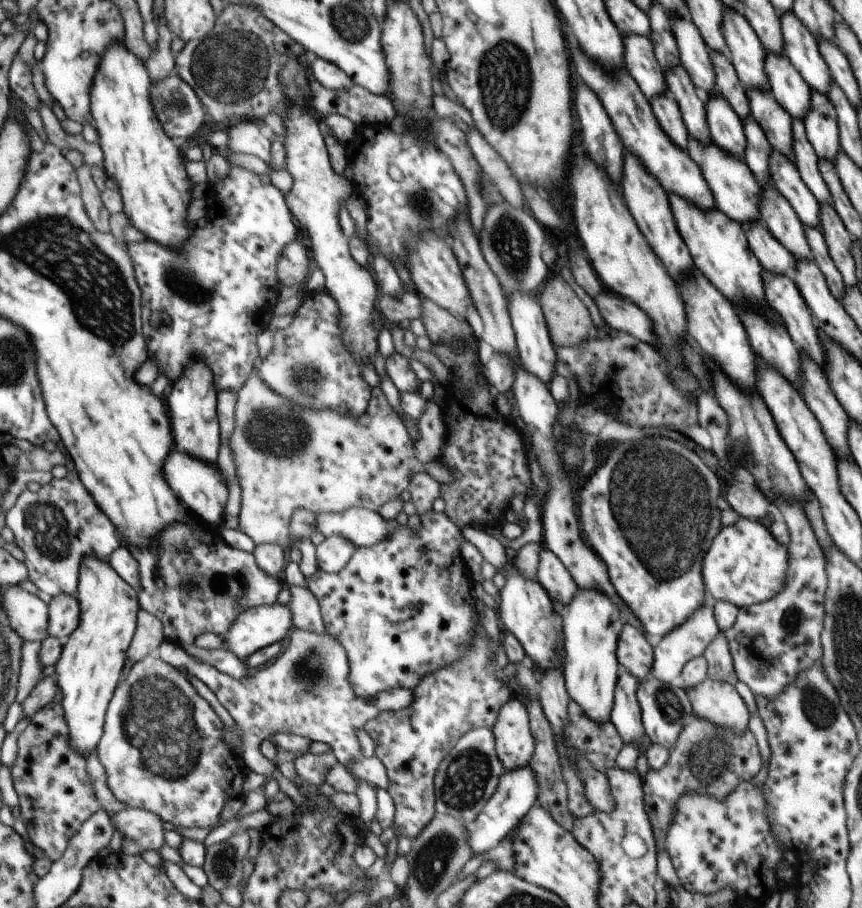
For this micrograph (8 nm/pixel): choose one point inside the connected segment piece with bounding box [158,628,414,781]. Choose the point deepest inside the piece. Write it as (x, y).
(307, 691)

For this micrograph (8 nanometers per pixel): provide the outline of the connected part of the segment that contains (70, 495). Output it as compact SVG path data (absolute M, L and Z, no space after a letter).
M68 471L63 479L52 479L48 485L43 485L36 492L24 489L18 496L16 503L5 513L6 530L15 535L15 543L24 553L24 564L28 569L29 580L49 596L54 597L61 593L78 596L80 583L80 571L82 570L87 555L97 555L104 561L109 561L110 556L118 551L123 544L118 535L118 528L99 508L97 501L91 494L90 489L82 483L77 472Z

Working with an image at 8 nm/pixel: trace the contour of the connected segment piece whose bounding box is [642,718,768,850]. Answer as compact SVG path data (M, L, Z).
M697 718L685 724L666 763L657 770L647 769L642 778L643 810L652 828L656 850L666 843L666 830L673 820L674 808L681 795L701 793L720 799L732 793L739 783L751 780L767 763L763 760L763 748L759 748L759 736L755 736L755 732L747 729L738 737L729 729L720 729Z

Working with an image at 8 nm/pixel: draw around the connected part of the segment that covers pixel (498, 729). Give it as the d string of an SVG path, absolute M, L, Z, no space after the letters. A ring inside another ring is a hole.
M512 696L511 700L502 704L493 724L495 748L499 760L508 771L530 764L533 752L533 734L529 734L527 726L527 709Z

